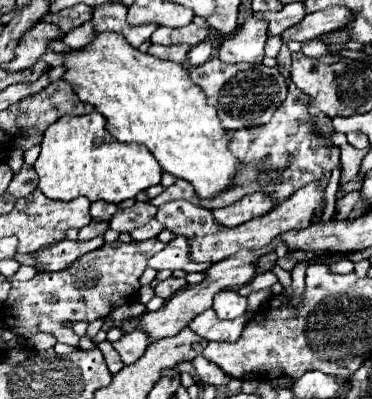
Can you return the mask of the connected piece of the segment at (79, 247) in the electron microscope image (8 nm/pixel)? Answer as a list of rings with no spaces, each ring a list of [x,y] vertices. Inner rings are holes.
[[[96,237],[90,241],[60,241],[58,245],[52,245],[50,249],[40,249],[38,253],[34,253],[36,257],[36,271],[44,273],[44,271],[60,271],[64,267],[68,267],[72,261],[76,261],[80,255],[94,251],[98,247],[104,245],[104,237]]]

